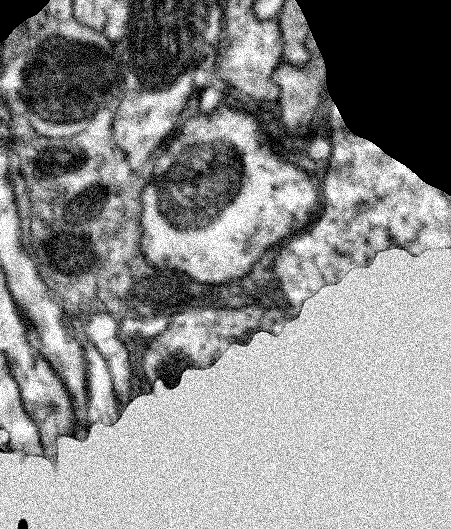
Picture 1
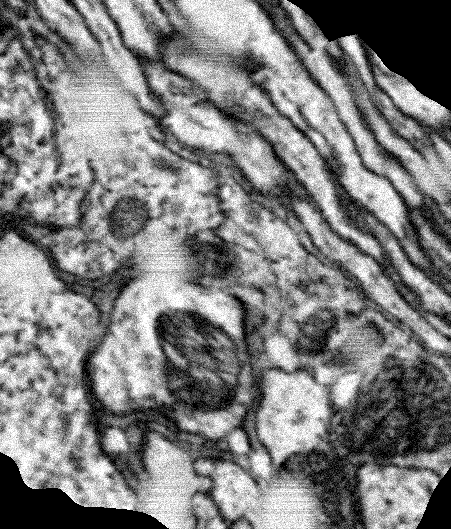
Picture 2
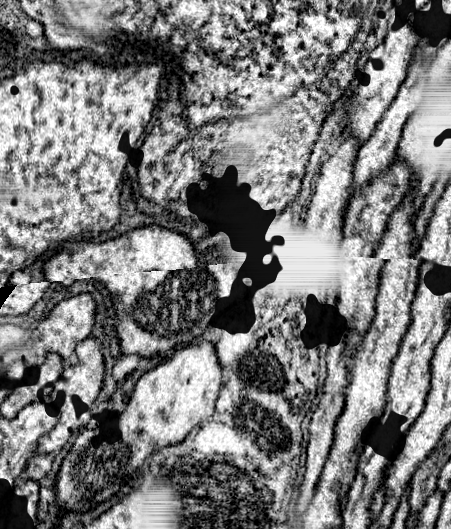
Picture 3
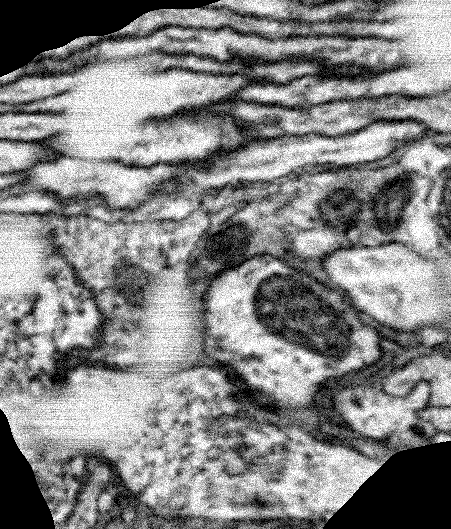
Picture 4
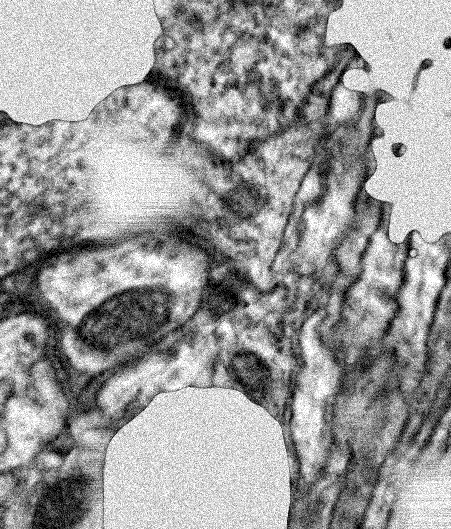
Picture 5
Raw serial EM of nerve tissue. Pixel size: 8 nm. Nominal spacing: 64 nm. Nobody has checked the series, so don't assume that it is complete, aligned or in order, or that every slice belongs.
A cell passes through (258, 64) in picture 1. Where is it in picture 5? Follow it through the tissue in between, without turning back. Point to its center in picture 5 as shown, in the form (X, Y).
(30, 425)

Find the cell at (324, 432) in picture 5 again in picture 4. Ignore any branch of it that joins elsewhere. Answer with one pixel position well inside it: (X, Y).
(259, 159)

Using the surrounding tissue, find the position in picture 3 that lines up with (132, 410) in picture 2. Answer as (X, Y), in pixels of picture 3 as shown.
(95, 284)

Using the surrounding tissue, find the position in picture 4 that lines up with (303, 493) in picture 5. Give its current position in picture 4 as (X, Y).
(440, 125)

